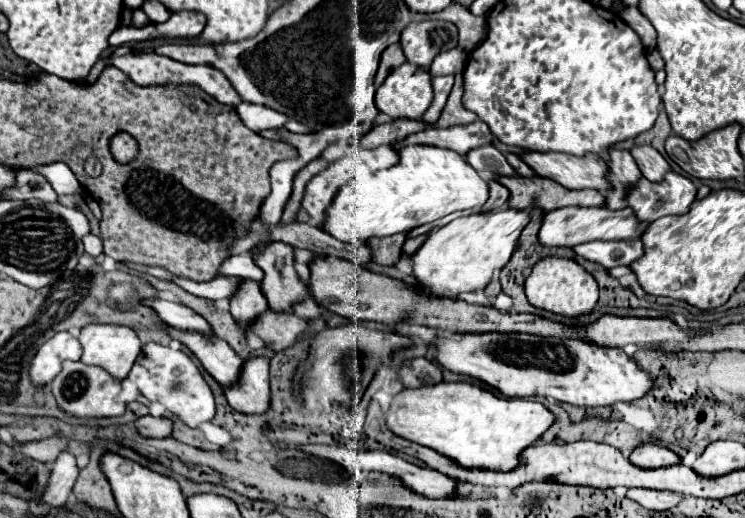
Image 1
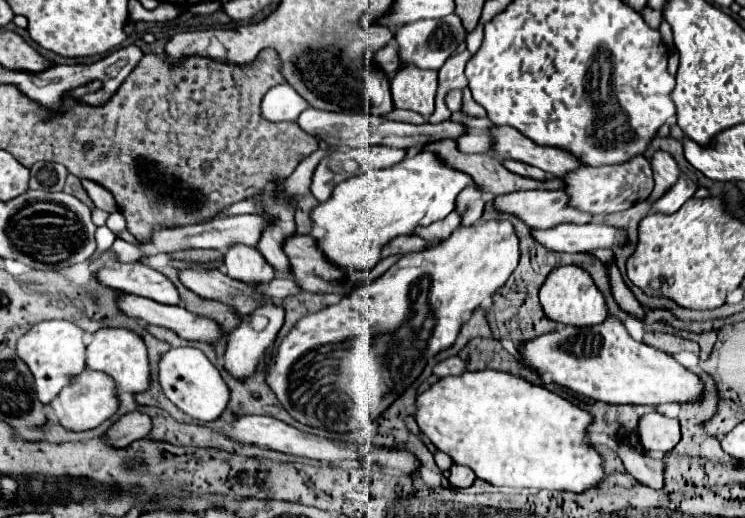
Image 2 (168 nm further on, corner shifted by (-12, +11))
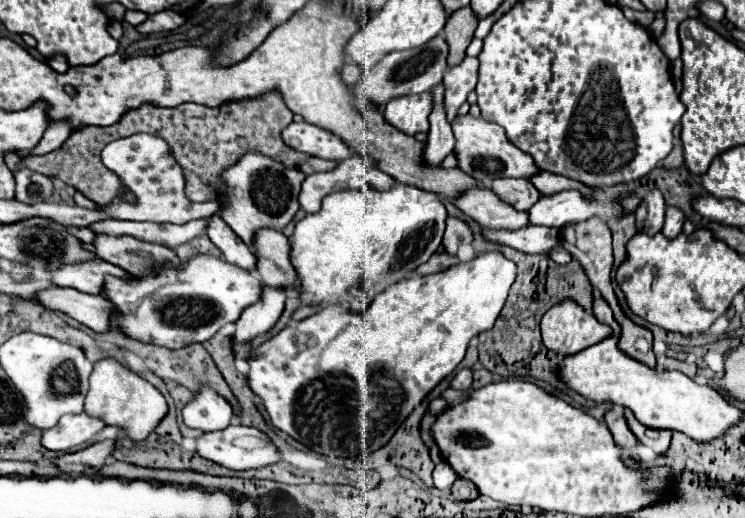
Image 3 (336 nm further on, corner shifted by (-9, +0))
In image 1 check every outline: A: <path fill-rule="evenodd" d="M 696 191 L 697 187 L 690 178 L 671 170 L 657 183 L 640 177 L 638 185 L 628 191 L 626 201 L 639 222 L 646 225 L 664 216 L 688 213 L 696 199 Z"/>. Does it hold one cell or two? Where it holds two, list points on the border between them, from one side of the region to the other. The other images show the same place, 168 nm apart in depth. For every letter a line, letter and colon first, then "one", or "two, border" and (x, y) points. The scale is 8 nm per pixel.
A: one

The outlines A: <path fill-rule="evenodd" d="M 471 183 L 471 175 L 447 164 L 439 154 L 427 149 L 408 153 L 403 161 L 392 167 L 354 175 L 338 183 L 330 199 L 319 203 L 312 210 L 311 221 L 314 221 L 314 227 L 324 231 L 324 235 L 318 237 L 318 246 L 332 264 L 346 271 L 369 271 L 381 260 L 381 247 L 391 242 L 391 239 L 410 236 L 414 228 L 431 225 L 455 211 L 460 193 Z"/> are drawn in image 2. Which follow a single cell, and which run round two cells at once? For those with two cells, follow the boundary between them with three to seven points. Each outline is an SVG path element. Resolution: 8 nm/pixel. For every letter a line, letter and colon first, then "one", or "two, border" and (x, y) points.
A: one

